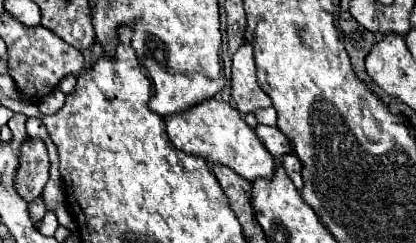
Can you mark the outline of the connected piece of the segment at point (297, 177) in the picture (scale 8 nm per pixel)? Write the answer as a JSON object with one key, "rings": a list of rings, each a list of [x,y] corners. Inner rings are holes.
{"rings":[[[288,153],[288,155],[284,155],[284,157],[280,159],[280,163],[282,163],[282,167],[286,169],[286,173],[288,173],[288,177],[292,179],[292,183],[296,185],[296,189],[300,191],[300,189],[302,189],[302,175],[300,175],[302,165],[300,165],[300,159],[298,159],[294,153]]]}

